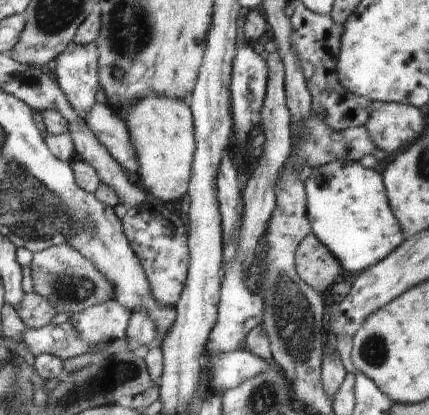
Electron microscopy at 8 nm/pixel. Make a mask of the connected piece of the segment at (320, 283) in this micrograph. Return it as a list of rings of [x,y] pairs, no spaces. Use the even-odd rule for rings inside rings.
[[[312,233],[312,238],[300,246],[300,274],[304,274],[304,283],[308,286],[316,286],[316,291],[324,293],[326,288],[330,288],[336,283],[336,278],[340,276],[340,264],[336,262],[335,256],[327,246],[320,242]]]

